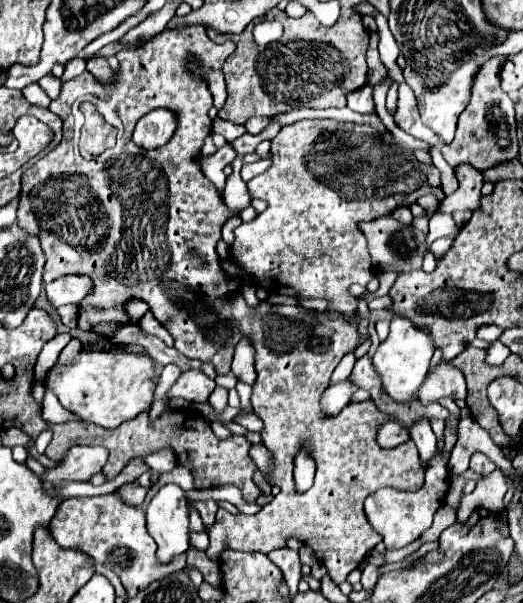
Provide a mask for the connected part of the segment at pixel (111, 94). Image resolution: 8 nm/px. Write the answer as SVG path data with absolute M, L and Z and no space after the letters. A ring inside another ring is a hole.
M199 25L183 27L183 29L175 29L175 31L163 31L163 33L159 33L155 39L151 39L149 43L145 43L145 45L141 45L141 47L137 47L137 49L133 49L133 51L121 51L121 53L117 55L117 59L119 59L119 71L115 71L115 81L113 81L113 83L103 85L103 83L99 83L89 71L85 71L85 73L81 73L79 77L75 77L75 79L71 79L69 83L65 83L63 89L61 89L61 95L59 95L55 101L51 101L51 105L49 105L49 109L51 109L53 113L57 113L63 121L63 140L51 153L47 153L43 159L39 159L33 167L29 167L29 169L23 173L23 179L21 179L21 195L19 195L19 209L17 209L17 223L19 223L19 227L21 227L23 231L33 233L33 235L39 237L43 255L45 255L45 259L47 259L47 261L45 261L45 269L43 269L43 281L45 281L45 283L51 283L53 279L59 279L59 277L65 277L65 275L73 275L73 273L85 273L85 275L89 275L89 277L93 279L93 291L85 297L83 301L78 303L81 309L77 320L80 329L91 330L91 328L94 327L88 326L91 322L91 315L94 313L95 317L99 317L101 321L125 323L127 313L121 311L121 307L123 307L131 297L141 297L143 301L147 301L147 305L149 305L149 309L153 311L155 319L173 335L175 349L177 349L179 353L183 353L185 357L189 357L189 359L199 359L199 361L203 361L203 363L213 363L213 367L215 367L217 373L229 373L231 359L233 359L233 353L235 353L235 345L239 343L239 337L241 337L241 339L245 337L245 339L251 341L251 345L253 345L253 349L255 349L255 365L257 365L257 381L255 381L255 385L253 385L251 405L253 405L253 413L255 413L255 415L263 421L263 425L265 425L263 431L261 431L263 445L265 445L265 447L273 453L273 457L275 457L275 469L273 469L273 479L271 479L271 481L273 481L273 485L279 485L281 493L275 495L275 499L273 499L271 503L267 503L257 515L239 514L237 517L233 517L233 515L225 509L219 509L219 511L217 511L217 517L215 517L215 523L213 523L211 529L209 529L209 541L211 541L211 543L209 543L209 549L207 549L205 553L207 553L207 557L213 559L213 561L217 561L219 555L221 555L225 549L269 553L269 551L273 551L273 549L285 547L287 539L293 537L293 539L299 539L301 543L309 545L309 547L315 551L315 557L319 559L319 563L323 563L323 565L327 567L327 573L329 573L329 577L333 579L333 583L339 585L339 583L343 583L343 581L347 579L347 575L349 575L353 569L357 569L357 567L361 565L361 561L367 557L367 553L381 541L381 535L375 533L375 531L369 527L367 519L365 519L363 501L365 501L373 491L377 491L377 489L381 489L381 487L391 487L391 489L399 489L399 491L417 491L417 489L423 485L423 467L421 467L421 461L419 461L417 447L415 447L415 443L412 440L393 447L393 449L379 449L379 445L375 443L375 431L377 431L377 427L379 427L381 423L385 423L389 417L383 415L383 413L379 413L371 401L347 405L337 417L329 417L329 419L323 417L321 411L319 411L319 397L321 397L321 393L325 391L325 387L329 385L329 379L331 379L333 369L337 367L337 363L341 361L343 355L351 353L355 347L359 347L359 345L365 341L365 337L359 335L359 325L361 325L361 321L363 321L361 311L353 313L351 317L345 317L345 315L335 313L335 311L321 311L321 313L319 313L319 311L303 309L303 307L299 307L299 305L297 305L297 307L295 307L295 305L273 305L273 303L269 303L269 301L259 301L257 307L249 307L249 305L245 303L243 293L241 293L239 289L233 291L233 293L219 293L219 289L217 289L217 271L223 271L223 267L221 267L221 259L219 259L219 255L217 255L217 251L215 251L215 243L217 243L217 239L219 239L219 235L221 235L221 225L227 221L227 217L231 217L231 211L227 209L227 205L223 203L223 199L221 199L219 193L215 191L215 185L203 175L203 169L201 169L201 159L199 159L199 157L201 157L203 141L205 141L205 137L211 133L211 119L209 119L207 111L213 107L213 97L211 97L211 91L209 91L209 83L207 83L203 77L195 75L195 71L189 67L189 61L193 59L193 63L195 63L197 67L201 67L201 69L221 69L223 63L225 63L225 59L227 59L227 55L231 53L231 49L233 49L233 45L231 45L229 41L223 43L223 45L217 45L217 43L213 43L211 39L207 39L205 29L199 27ZM77 99L83 99L83 101L103 101L103 99L109 99L109 105L119 113L119 117L121 117L121 121L123 121L123 127L125 127L123 139L119 139L113 149L105 149L103 153L95 155L93 159L85 159L85 157L81 155L81 151L79 151L81 137L77 139L73 134L73 127L71 127L71 123L85 123L85 115L84 117L73 117L73 101L75 103ZM159 107L165 107L165 109L171 109L171 111L177 113L177 121L179 121L177 131L175 131L175 135L171 137L171 141L169 141L165 147L153 149L153 151L139 149L139 147L133 145L133 141L131 141L133 127L135 127L135 123L139 121L139 117L143 117L145 113L149 113L149 111L153 111L153 109L159 109ZM97 225L103 225L105 229L113 229L113 231L111 231L113 237L111 237L111 239L97 241ZM305 447L311 449L311 457L313 457L313 461L315 461L315 465L317 465L315 483L313 483L313 487L311 487L309 491L305 491L305 493L301 493L301 495L295 495L295 491L293 491L293 459L295 459L295 455L297 455L301 449L305 449Z

